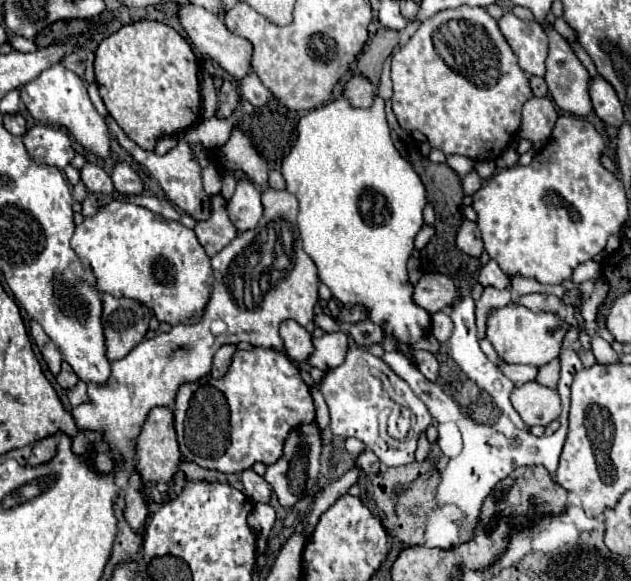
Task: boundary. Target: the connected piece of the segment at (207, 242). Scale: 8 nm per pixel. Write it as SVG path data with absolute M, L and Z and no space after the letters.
M221 194L212 196L210 218L195 226L195 234L209 256L215 256L237 236L237 229L228 217L226 205Z

